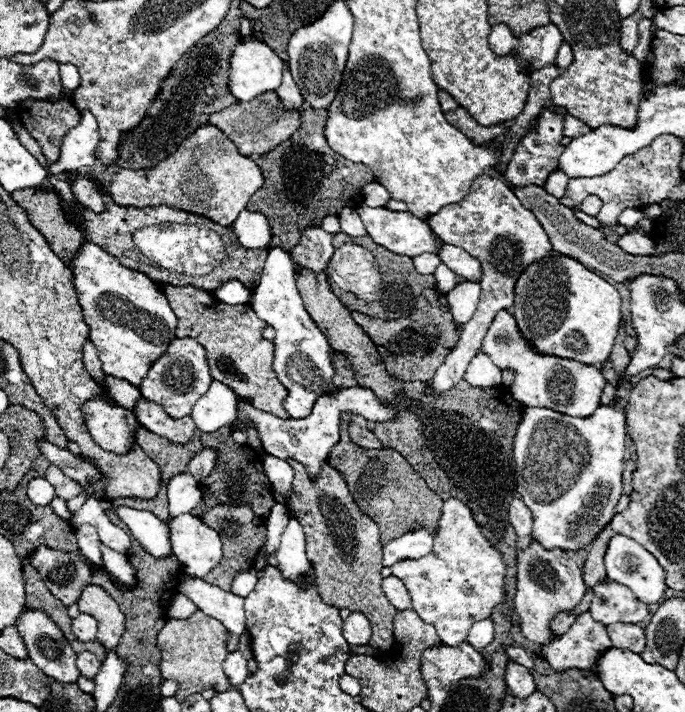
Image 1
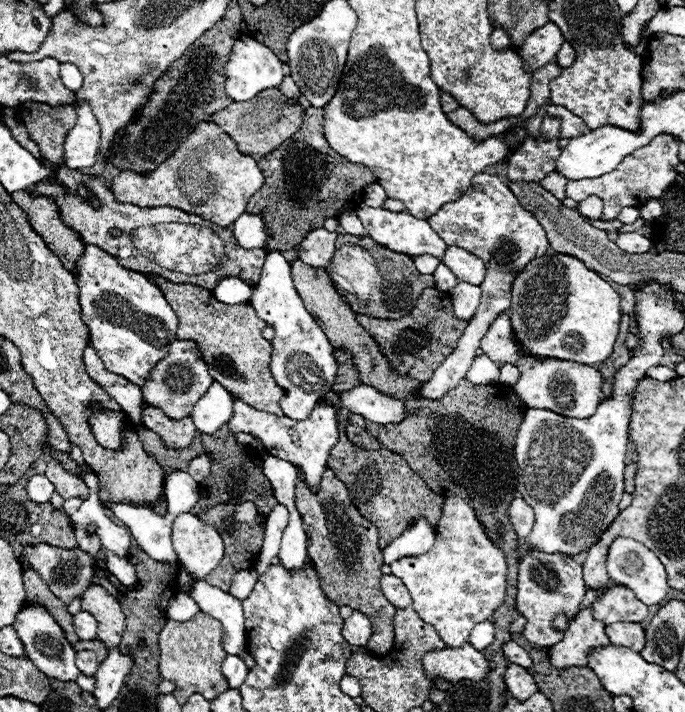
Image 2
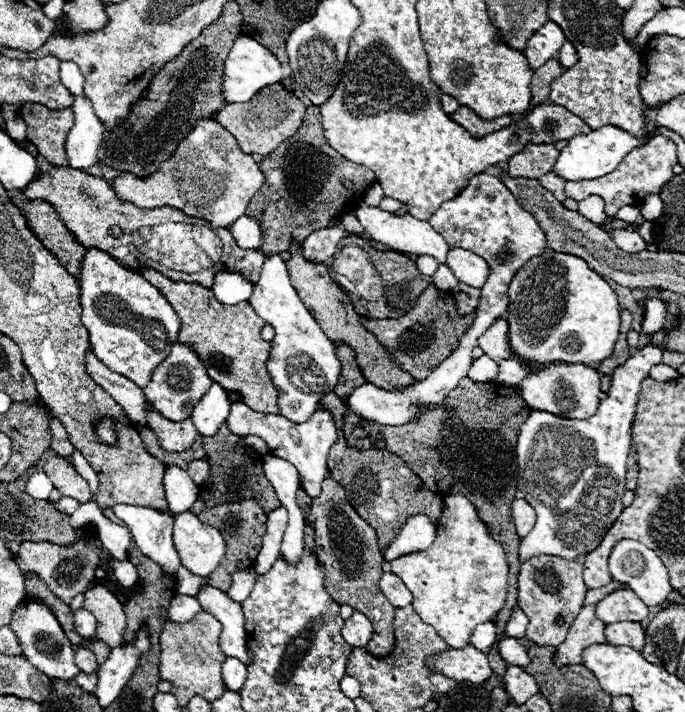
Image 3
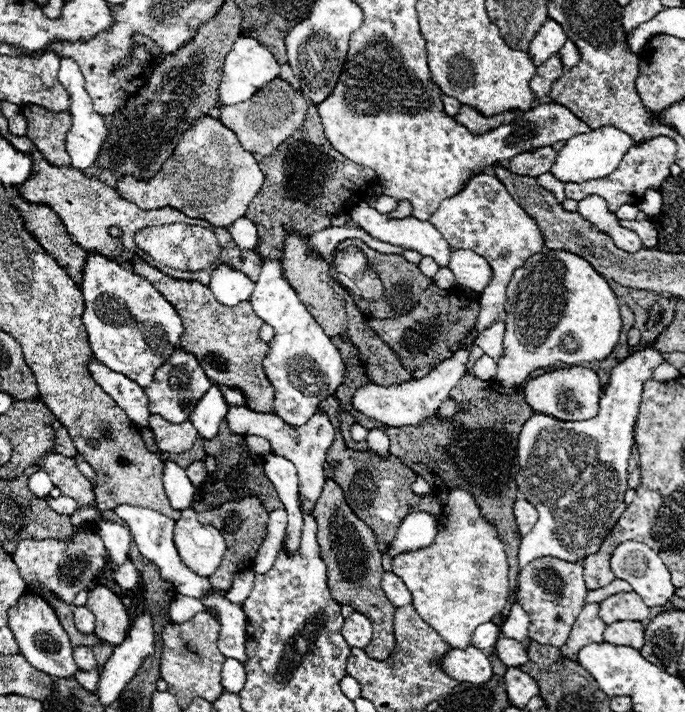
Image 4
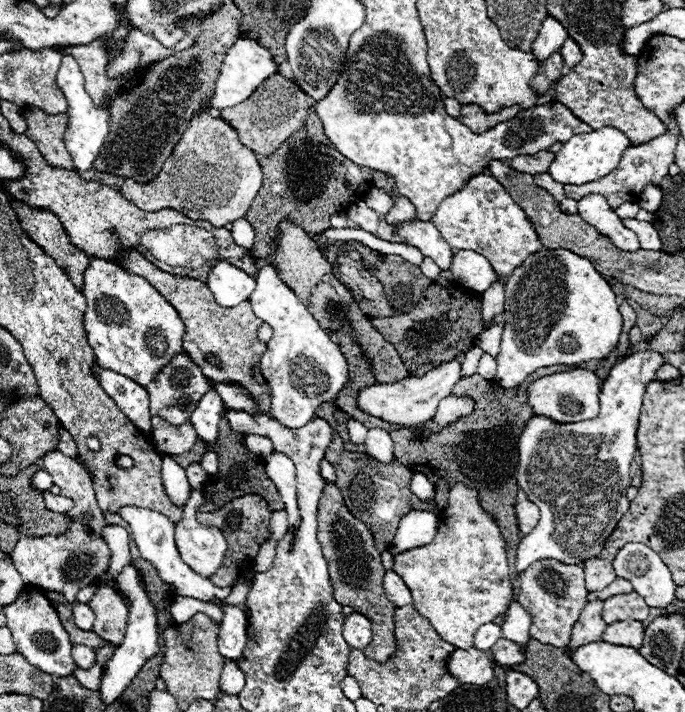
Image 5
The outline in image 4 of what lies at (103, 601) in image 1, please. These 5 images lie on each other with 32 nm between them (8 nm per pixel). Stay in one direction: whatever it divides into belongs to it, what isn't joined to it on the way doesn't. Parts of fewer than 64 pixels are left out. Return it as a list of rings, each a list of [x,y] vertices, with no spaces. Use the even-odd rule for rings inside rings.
[[[96,586],[86,602],[86,608],[94,610],[96,626],[94,634],[110,646],[122,644],[128,630],[128,612],[122,600],[106,586]]]

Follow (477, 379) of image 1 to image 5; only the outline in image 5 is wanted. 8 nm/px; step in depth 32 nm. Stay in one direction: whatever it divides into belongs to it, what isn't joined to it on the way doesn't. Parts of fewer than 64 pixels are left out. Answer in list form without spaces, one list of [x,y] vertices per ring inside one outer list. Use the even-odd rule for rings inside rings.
[[[484,353],[481,359],[478,362],[478,374],[486,380],[492,380],[494,374],[496,374],[496,360],[494,356]]]

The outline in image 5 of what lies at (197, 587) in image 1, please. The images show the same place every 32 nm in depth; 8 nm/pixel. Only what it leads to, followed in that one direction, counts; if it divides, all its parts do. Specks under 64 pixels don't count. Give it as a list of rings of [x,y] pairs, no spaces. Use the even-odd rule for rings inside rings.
[[[224,606],[224,618],[220,622],[220,634],[218,634],[218,648],[220,654],[226,658],[240,658],[246,646],[246,632],[248,620],[244,611],[238,606]]]

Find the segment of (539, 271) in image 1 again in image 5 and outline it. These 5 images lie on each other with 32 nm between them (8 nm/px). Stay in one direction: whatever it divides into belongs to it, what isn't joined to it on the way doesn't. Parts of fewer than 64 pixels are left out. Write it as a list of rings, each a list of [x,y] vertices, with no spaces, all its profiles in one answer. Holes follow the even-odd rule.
[[[566,248],[540,250],[530,254],[504,282],[504,332],[500,342],[500,354],[496,356],[496,382],[504,388],[516,388],[524,378],[538,368],[568,364],[578,366],[588,360],[600,360],[616,346],[622,332],[622,314],[618,310],[616,294],[594,264]]]

